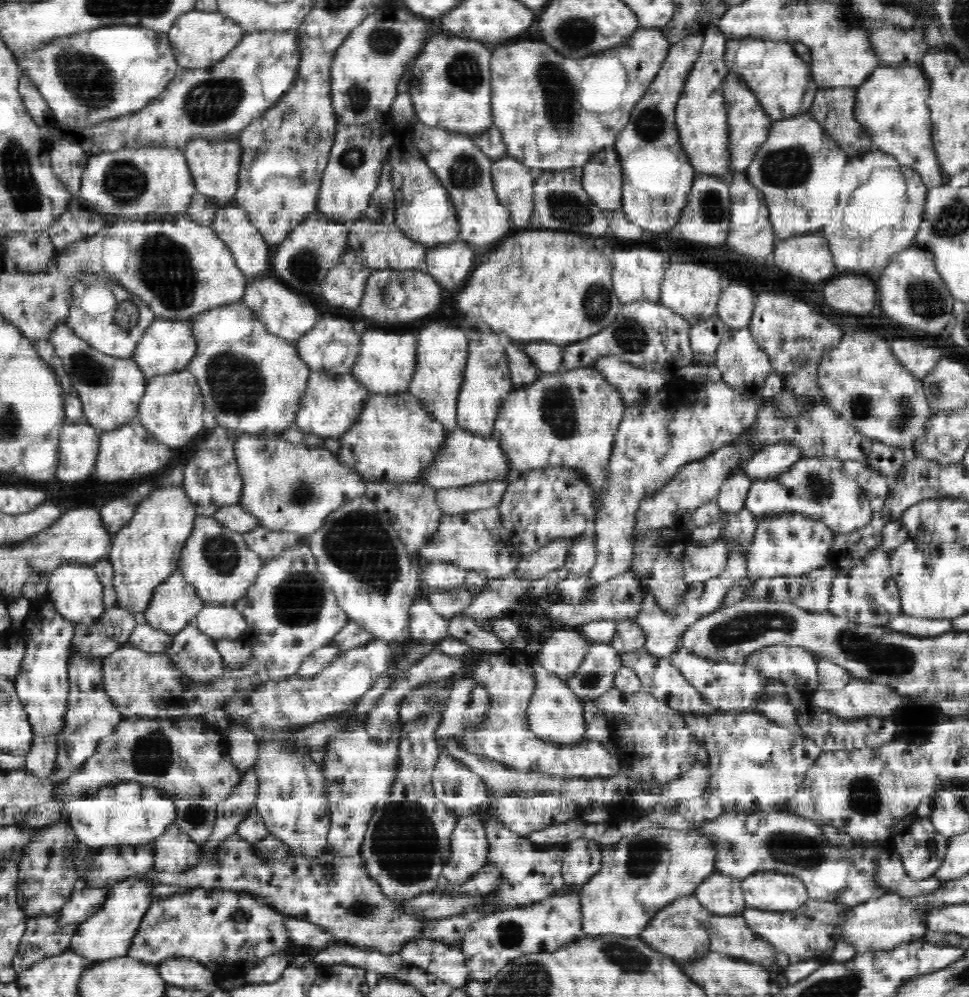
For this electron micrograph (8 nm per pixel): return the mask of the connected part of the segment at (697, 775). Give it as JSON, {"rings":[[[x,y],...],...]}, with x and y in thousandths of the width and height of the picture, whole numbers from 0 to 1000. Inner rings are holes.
{"rings":[[[718,764],[712,774],[708,774],[704,780],[693,782],[685,788],[681,788],[681,799],[693,800],[693,802],[714,802],[722,799],[731,793],[733,782],[733,772],[727,770],[722,764]],[[729,790],[729,792],[727,792]]]}

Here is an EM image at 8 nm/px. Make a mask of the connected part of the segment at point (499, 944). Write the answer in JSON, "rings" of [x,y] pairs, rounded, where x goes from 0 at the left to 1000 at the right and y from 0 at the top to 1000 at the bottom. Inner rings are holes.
{"rings":[[[590,892],[570,898],[551,908],[518,913],[487,924],[476,939],[476,954],[485,972],[485,982],[503,984],[518,974],[527,963],[546,956],[572,955],[594,943],[600,935],[598,894]]]}

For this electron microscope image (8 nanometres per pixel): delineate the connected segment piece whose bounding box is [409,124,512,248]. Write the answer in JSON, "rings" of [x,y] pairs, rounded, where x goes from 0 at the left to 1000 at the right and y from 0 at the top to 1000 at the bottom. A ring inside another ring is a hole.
{"rings":[[[431,124],[424,129],[422,139],[431,145],[432,151],[440,157],[442,166],[453,178],[457,188],[461,189],[474,220],[475,242],[482,242],[491,249],[516,241],[526,233],[528,229],[526,213],[516,205],[509,186],[507,169],[510,161],[487,142],[485,135],[452,126],[436,127]]]}

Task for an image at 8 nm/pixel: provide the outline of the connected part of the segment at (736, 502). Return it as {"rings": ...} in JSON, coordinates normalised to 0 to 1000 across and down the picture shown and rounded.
{"rings":[[[766,470],[760,471],[749,479],[739,499],[741,509],[744,510],[745,514],[762,514],[762,512],[768,510],[775,485],[776,481]]]}

